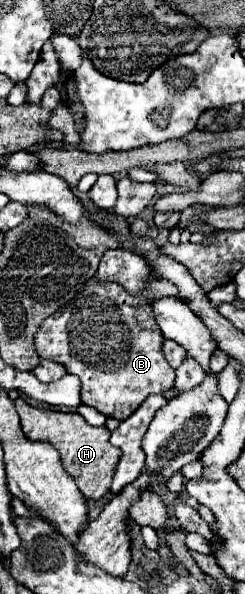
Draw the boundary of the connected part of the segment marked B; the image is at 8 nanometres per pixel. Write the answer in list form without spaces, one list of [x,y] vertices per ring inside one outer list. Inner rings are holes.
[[[150,272],[148,286],[144,290],[138,290],[136,294],[124,292],[124,286],[116,282],[108,282],[108,280],[100,282],[92,278],[70,306],[58,310],[56,314],[48,316],[44,324],[40,324],[36,332],[36,340],[34,340],[36,352],[38,356],[46,360],[66,366],[70,374],[76,374],[80,378],[82,402],[86,406],[96,408],[108,418],[126,420],[142,404],[144,398],[152,394],[164,394],[168,388],[174,386],[174,378],[176,378],[174,370],[170,368],[170,364],[166,362],[162,354],[164,336],[156,324],[156,316],[152,316],[152,300],[164,298],[166,292],[168,292],[168,298],[182,300],[178,294],[178,288],[170,280],[156,276],[154,272]]]

